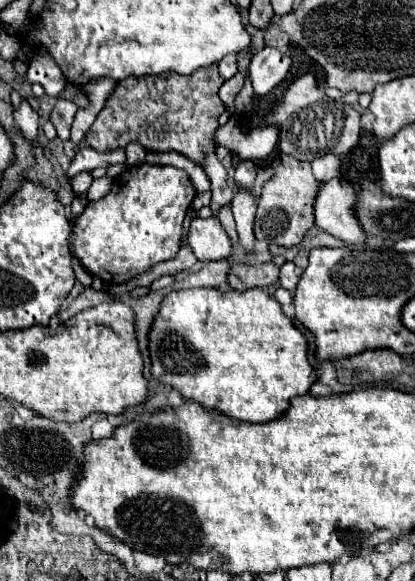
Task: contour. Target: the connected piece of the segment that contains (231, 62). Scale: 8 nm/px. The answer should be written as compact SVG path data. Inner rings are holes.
M227 55L227 57L223 57L223 59L217 63L219 75L221 75L223 79L231 79L231 77L237 73L237 69L235 69L235 59L237 59L237 55Z

